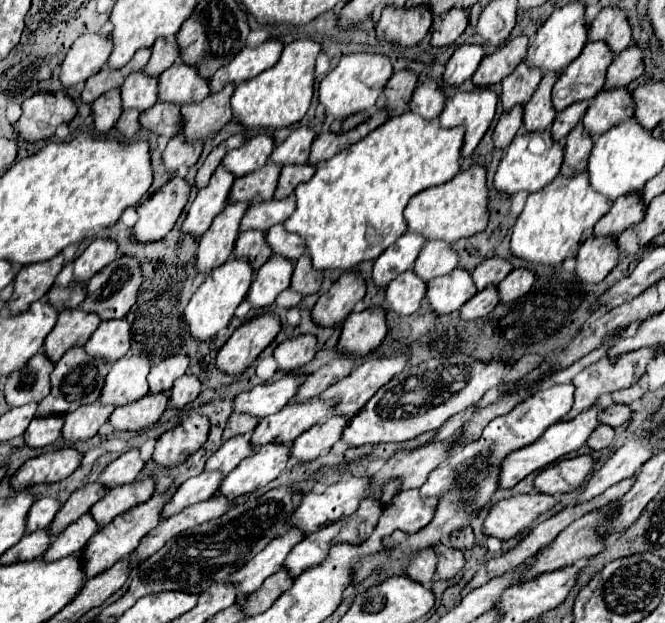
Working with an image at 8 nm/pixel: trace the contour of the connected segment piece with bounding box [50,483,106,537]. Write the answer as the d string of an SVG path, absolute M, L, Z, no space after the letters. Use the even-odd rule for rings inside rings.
M88 483L82 489L74 491L70 495L70 499L64 503L64 507L60 509L60 513L56 515L56 521L50 527L50 533L56 537L56 533L60 533L68 523L76 521L78 517L82 517L84 513L90 511L90 507L106 493L106 487L102 483Z

